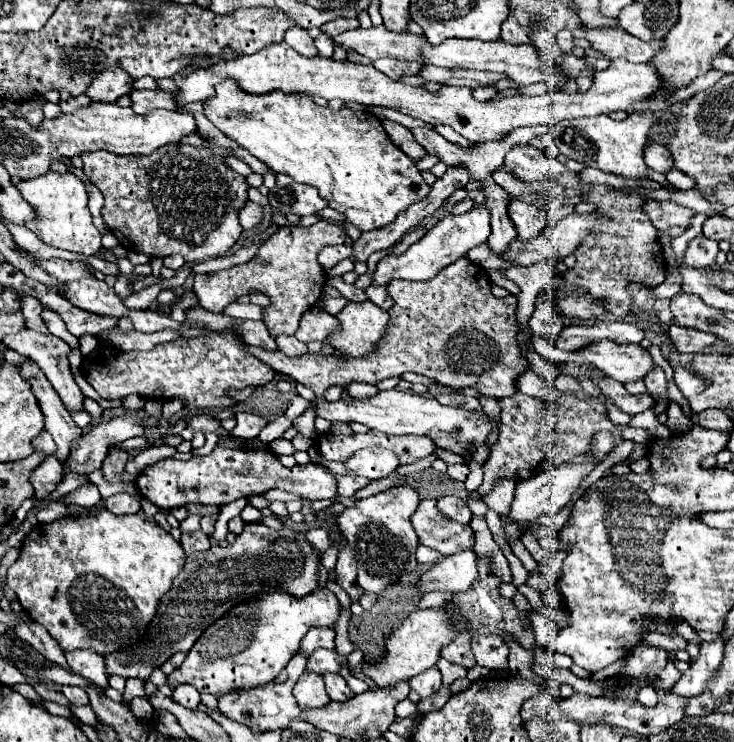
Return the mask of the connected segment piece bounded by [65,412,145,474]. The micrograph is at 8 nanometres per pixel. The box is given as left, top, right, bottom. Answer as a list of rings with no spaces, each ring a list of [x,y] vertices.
[[[127,412],[121,416],[113,416],[107,422],[99,422],[89,430],[89,434],[83,434],[73,442],[69,460],[65,462],[65,472],[91,474],[93,470],[101,468],[101,460],[105,460],[109,444],[117,444],[143,434],[145,416],[141,412]]]

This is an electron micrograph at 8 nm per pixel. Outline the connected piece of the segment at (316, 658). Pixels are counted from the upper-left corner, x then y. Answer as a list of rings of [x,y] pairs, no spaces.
[[[317,648],[309,660],[307,660],[307,668],[309,672],[339,672],[341,664],[345,662],[343,656],[339,656],[335,650],[325,650],[325,648]]]

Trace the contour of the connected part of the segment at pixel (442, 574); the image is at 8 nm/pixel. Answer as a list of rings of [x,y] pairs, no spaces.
[[[473,550],[457,552],[439,560],[433,568],[429,568],[419,586],[423,592],[433,590],[449,590],[449,592],[465,592],[479,576],[477,570],[477,554]]]

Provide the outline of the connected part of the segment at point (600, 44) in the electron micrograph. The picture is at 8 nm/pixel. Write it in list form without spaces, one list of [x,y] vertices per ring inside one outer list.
[[[621,28],[587,30],[587,40],[593,44],[593,50],[603,52],[607,58],[625,58],[631,62],[651,62],[663,44],[663,40],[643,44],[643,40],[629,36]]]

